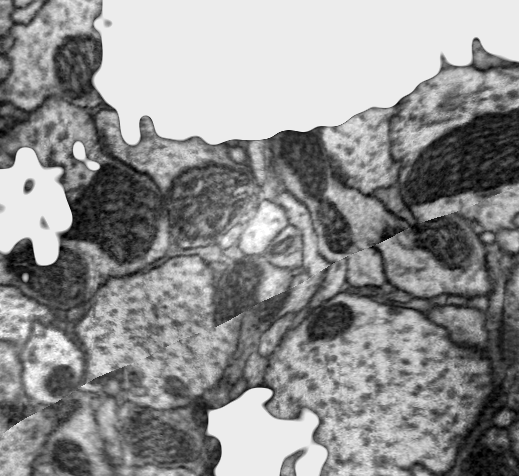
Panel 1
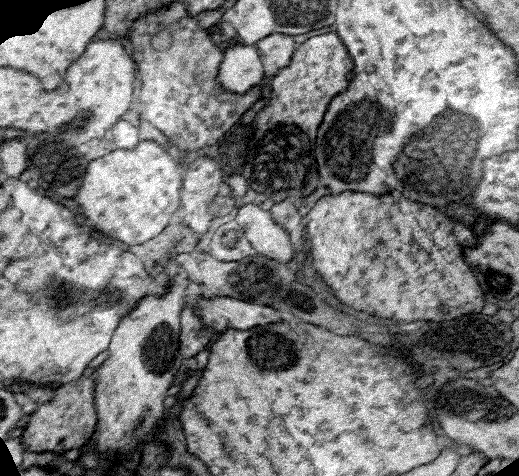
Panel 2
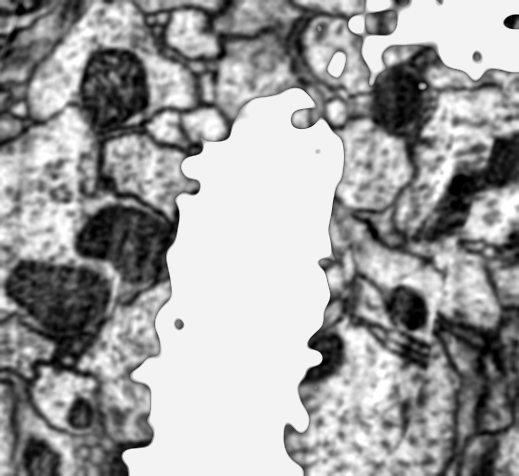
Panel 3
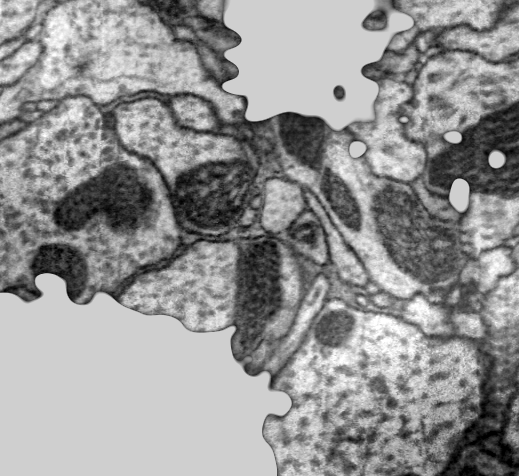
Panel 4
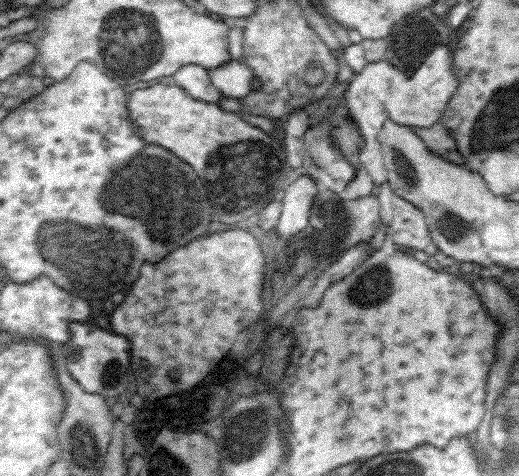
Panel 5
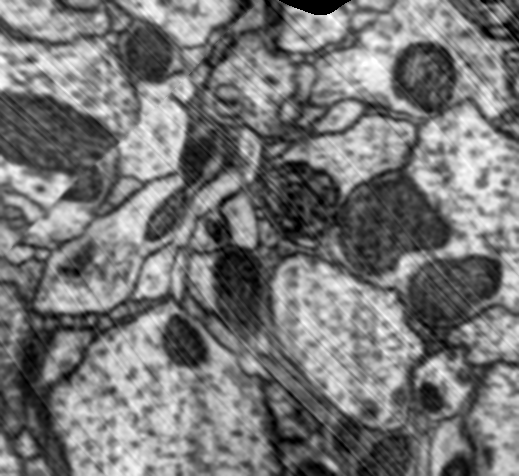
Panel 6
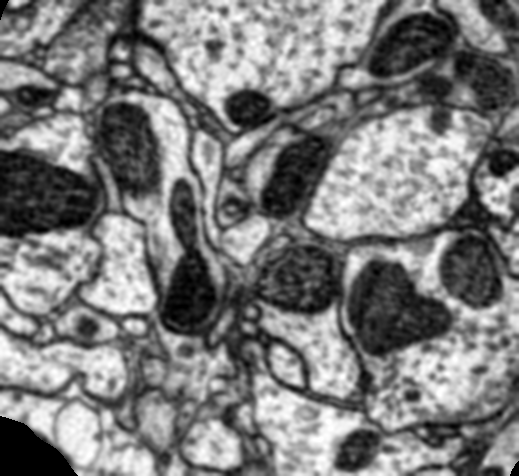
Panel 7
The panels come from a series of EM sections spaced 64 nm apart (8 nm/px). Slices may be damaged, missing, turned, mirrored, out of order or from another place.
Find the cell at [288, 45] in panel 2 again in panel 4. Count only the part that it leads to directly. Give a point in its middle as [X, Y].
[193, 113]

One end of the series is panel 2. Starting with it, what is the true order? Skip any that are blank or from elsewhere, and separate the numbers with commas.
2, 3, 5, 6, 1, 7, 4

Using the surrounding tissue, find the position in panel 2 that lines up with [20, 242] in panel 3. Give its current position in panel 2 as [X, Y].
[443, 87]

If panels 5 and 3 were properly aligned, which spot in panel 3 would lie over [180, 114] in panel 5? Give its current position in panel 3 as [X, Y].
[154, 163]

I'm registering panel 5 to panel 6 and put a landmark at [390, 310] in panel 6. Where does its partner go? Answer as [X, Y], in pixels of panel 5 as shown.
[149, 280]

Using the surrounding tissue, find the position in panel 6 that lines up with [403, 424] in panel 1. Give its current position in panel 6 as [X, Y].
[113, 459]

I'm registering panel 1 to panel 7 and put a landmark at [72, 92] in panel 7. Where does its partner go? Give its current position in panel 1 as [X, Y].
[512, 254]

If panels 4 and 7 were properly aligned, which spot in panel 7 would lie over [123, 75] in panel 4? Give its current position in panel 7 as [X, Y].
[330, 424]

